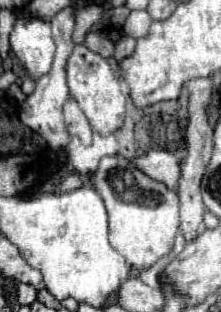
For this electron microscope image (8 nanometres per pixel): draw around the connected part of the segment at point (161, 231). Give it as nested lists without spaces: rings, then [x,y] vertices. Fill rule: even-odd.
[[[105,157],[99,163],[97,173],[93,175],[93,187],[103,197],[109,215],[109,241],[131,267],[145,271],[173,247],[173,241],[179,233],[179,197],[175,191],[167,189],[161,181],[147,177],[129,161],[127,167],[119,167],[115,163],[113,179],[109,179],[109,169],[109,157]],[[123,169],[129,169],[133,173],[133,179],[125,179]]]

